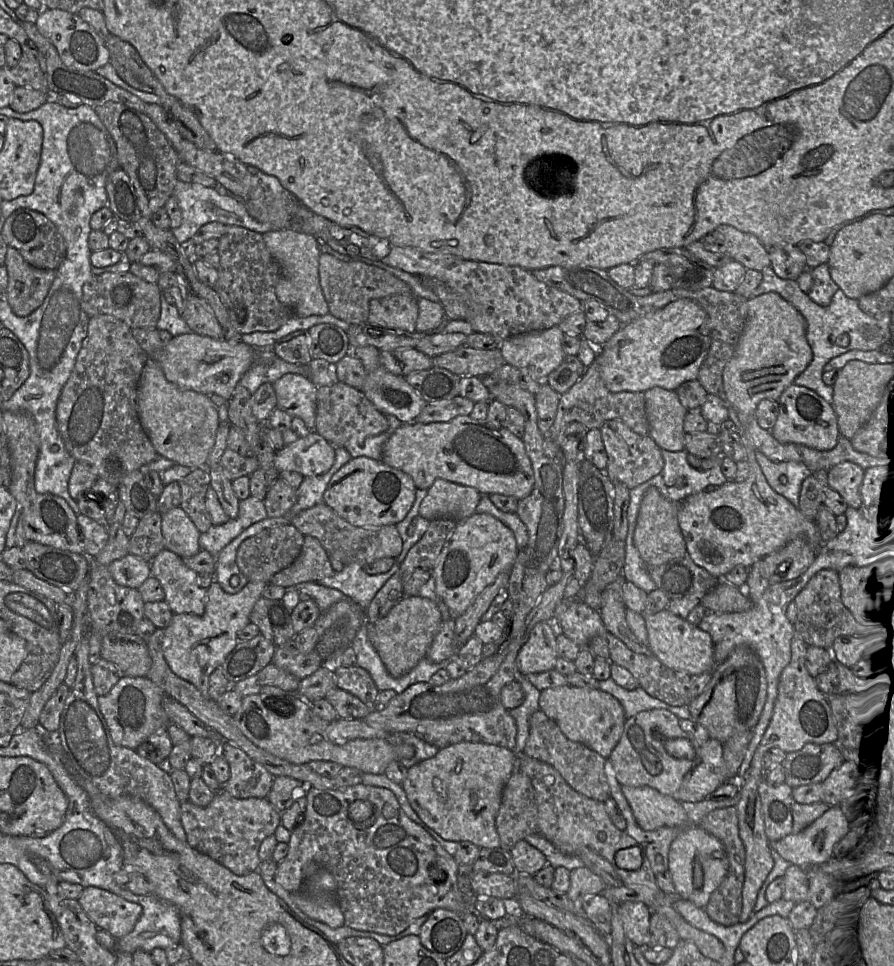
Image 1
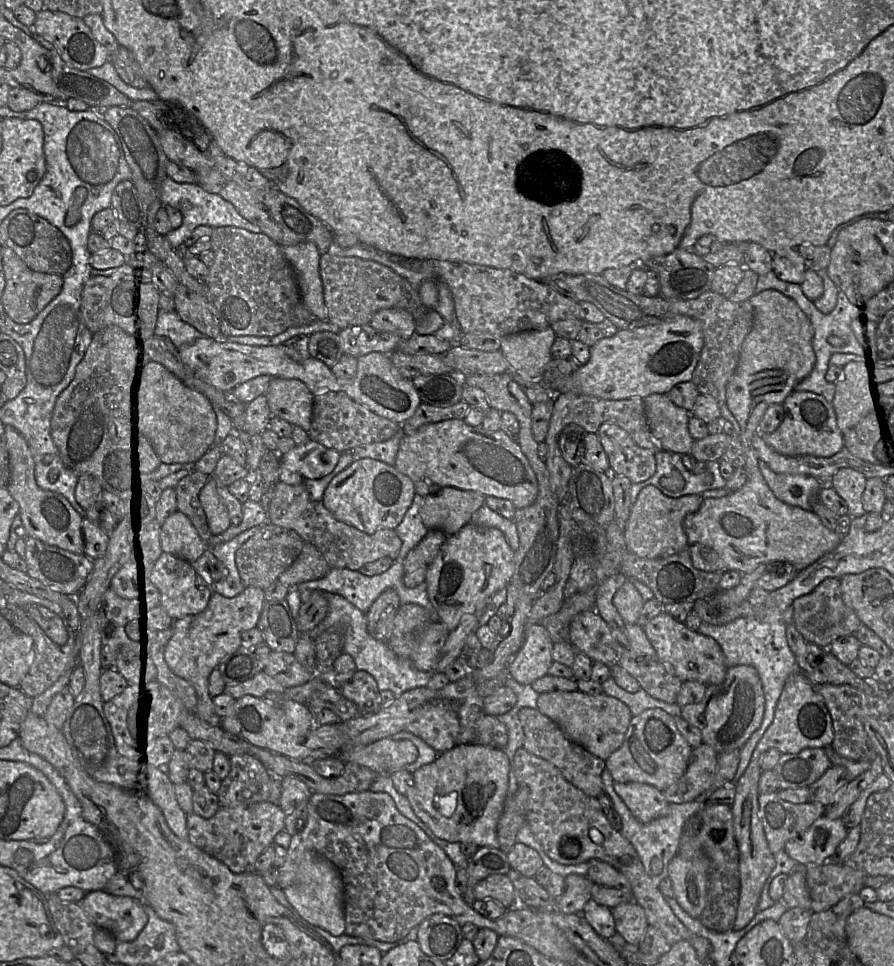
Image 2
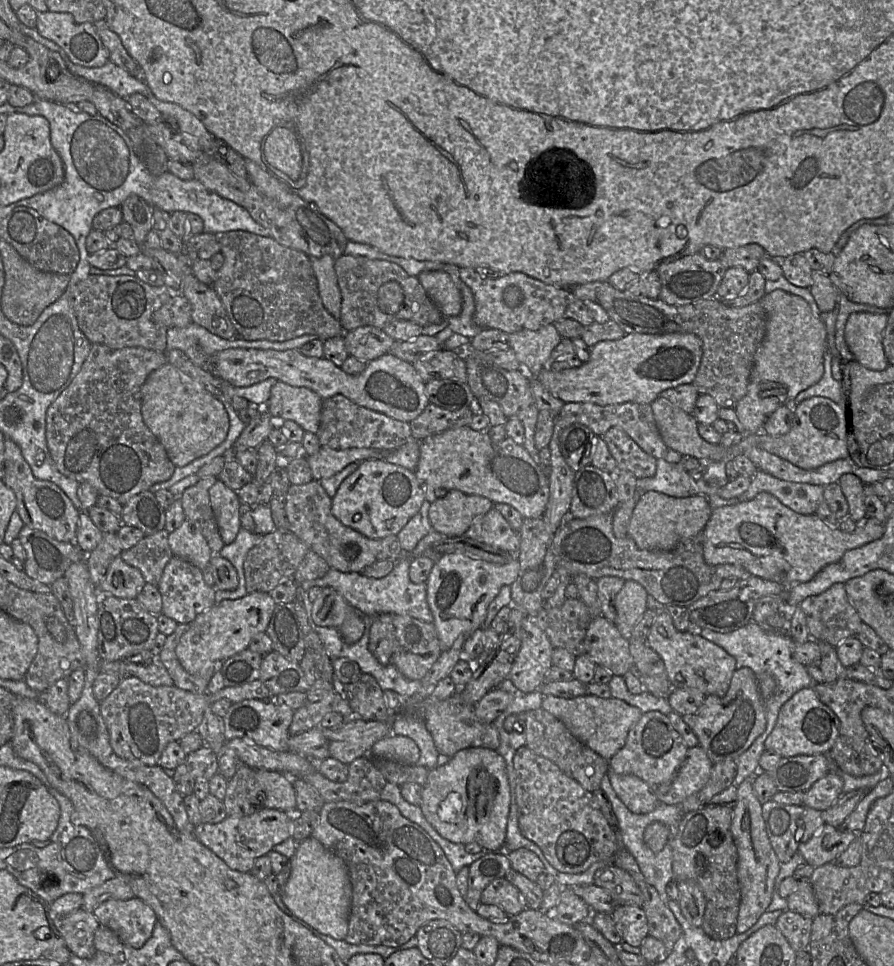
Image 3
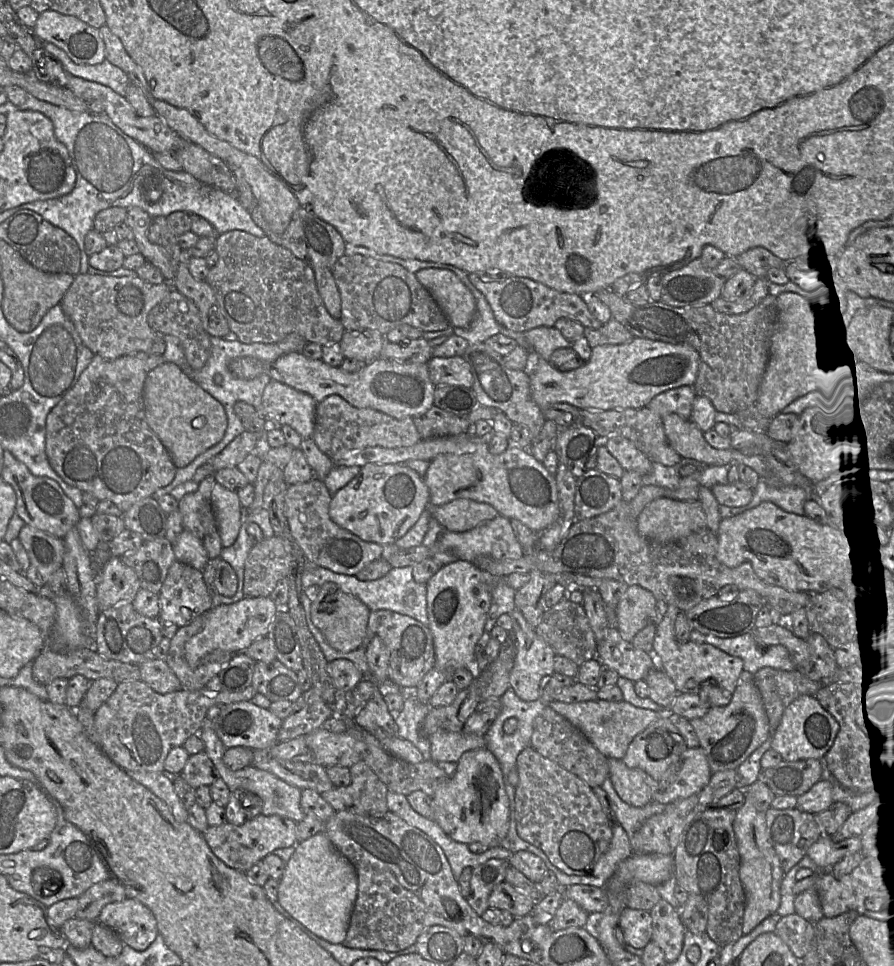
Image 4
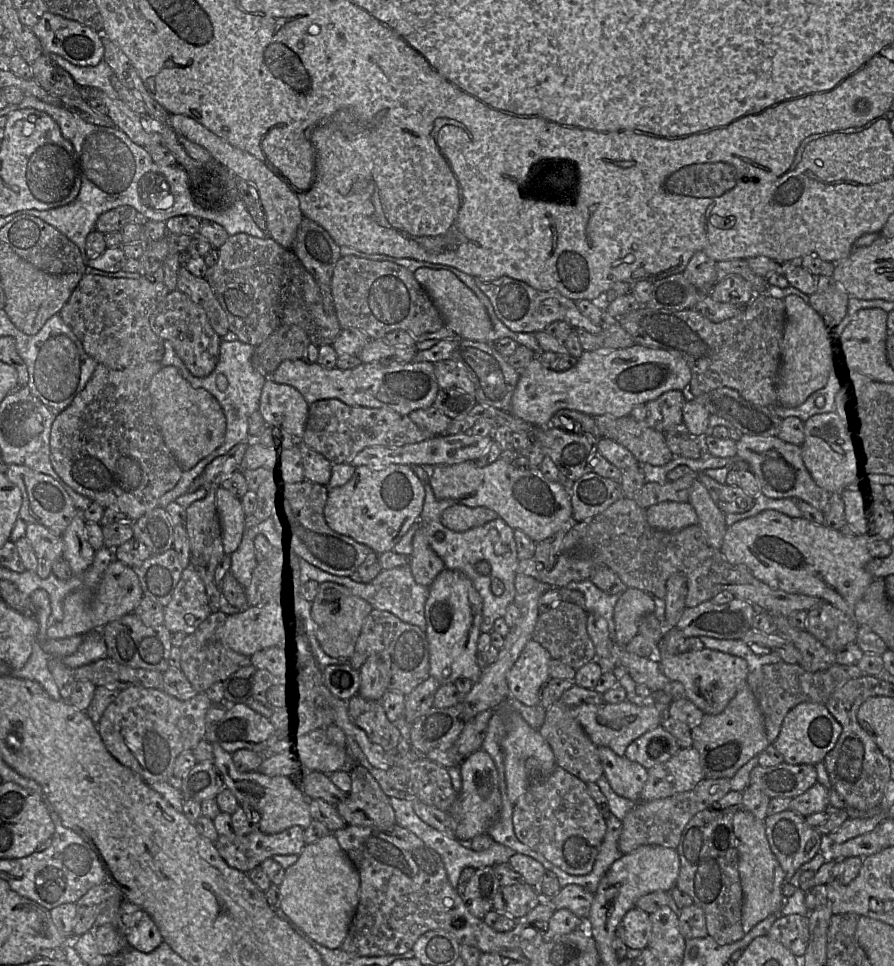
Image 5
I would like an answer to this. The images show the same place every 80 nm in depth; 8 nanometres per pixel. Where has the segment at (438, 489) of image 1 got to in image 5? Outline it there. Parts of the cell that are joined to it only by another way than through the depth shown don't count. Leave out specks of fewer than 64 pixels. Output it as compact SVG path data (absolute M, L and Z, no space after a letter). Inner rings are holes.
M461 503L446 508L441 515L442 523L455 532L466 531L498 517L499 515L488 507L469 507Z

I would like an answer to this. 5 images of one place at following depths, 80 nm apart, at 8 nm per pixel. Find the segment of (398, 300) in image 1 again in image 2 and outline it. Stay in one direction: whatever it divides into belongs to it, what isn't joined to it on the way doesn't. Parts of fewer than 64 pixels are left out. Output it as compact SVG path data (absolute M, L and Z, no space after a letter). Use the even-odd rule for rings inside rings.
M400 308L382 309L376 312L369 325L377 330L395 333L403 339L409 339L415 332L414 316Z

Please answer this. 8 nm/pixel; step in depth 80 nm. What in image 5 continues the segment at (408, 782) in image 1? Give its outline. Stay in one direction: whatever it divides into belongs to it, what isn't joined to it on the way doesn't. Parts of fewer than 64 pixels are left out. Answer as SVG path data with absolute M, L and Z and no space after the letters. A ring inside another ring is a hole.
M482 748L466 757L459 765L459 770L462 787L448 813L457 824L455 838L461 843L469 843L474 837L487 833L499 816L502 807L499 775L493 759Z

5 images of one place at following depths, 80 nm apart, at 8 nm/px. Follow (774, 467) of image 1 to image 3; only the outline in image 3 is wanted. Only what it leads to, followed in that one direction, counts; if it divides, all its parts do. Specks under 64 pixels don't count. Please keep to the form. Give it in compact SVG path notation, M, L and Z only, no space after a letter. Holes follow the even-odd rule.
M757 470L752 477L749 489L739 496L739 502L750 501L760 492L768 492L783 505L803 514L815 514L823 502L823 486L780 480L766 472Z

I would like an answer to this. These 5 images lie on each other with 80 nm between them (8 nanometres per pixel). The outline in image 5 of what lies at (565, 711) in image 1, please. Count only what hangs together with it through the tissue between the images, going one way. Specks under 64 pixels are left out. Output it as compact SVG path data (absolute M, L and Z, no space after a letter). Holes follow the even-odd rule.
M627 700L617 704L585 704L570 708L573 717L597 747L606 746L619 756L625 756L627 747L634 740L661 725L669 716L667 706L655 704L639 706Z

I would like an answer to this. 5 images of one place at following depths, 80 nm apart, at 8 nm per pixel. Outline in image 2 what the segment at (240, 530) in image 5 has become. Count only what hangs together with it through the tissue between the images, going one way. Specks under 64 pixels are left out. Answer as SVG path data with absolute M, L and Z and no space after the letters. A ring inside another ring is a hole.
M211 477L200 493L200 501L206 511L208 523L214 536L223 533L232 525L217 488L216 480Z

